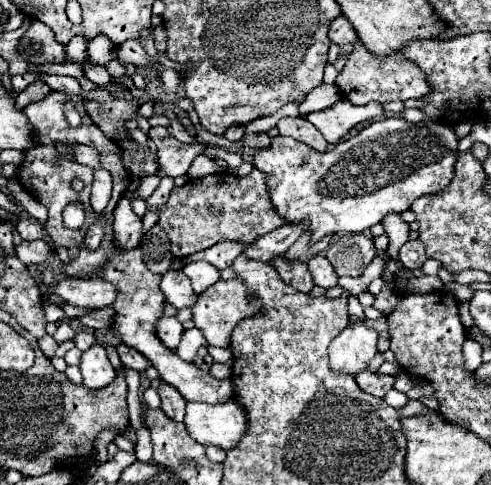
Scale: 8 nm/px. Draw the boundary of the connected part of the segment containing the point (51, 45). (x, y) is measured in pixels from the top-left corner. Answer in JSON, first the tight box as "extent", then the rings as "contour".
{"extent":[18,20,66,64],"contour":[[[32,20],[32,26],[20,40],[18,52],[22,52],[24,58],[32,64],[44,64],[44,62],[62,64],[66,56],[66,46],[54,40],[54,34],[48,26],[44,26],[38,20]]]}

